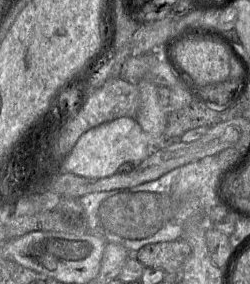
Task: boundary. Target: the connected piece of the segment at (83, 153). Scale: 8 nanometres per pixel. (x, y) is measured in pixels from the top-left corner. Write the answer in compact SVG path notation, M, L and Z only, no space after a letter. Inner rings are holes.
M135 117L117 118L83 133L67 156L61 173L72 173L88 179L109 177L122 164L140 164L160 146L156 139L142 130Z

